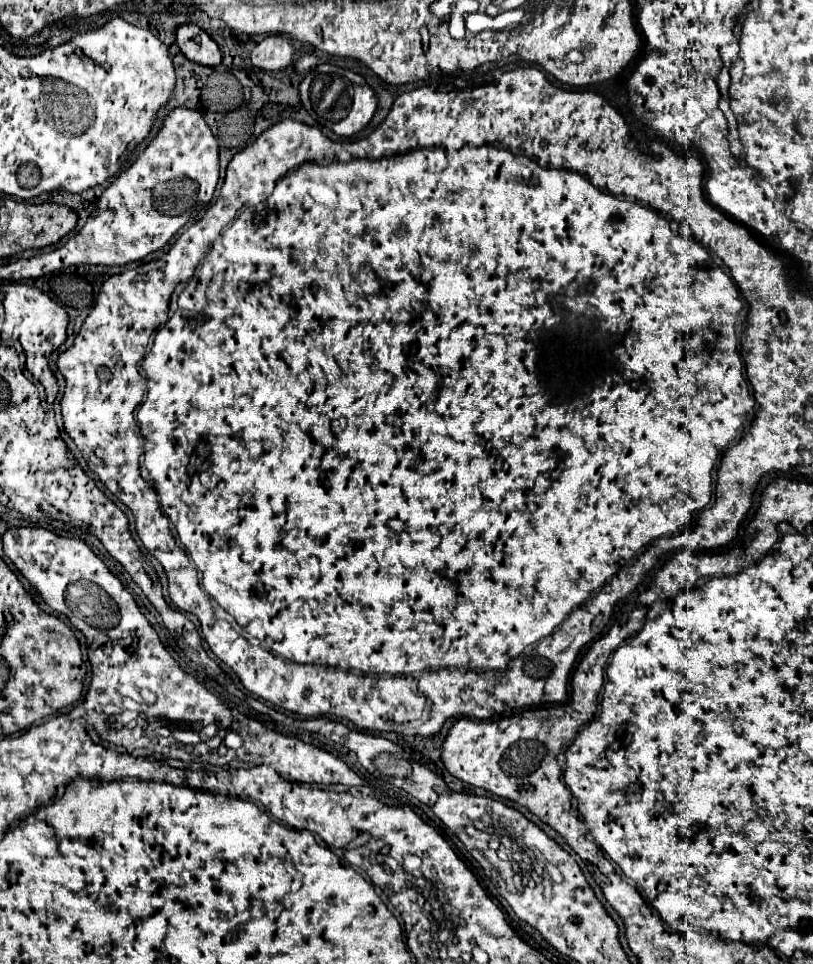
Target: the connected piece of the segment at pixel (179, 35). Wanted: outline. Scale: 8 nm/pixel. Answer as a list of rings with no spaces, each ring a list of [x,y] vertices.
[[[182,25],[176,31],[176,43],[180,51],[186,55],[186,59],[206,65],[206,67],[218,67],[222,63],[222,53],[218,45],[196,25]]]

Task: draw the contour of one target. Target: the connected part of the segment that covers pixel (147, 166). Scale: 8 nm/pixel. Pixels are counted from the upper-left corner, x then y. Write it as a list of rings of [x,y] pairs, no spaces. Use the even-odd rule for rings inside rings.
[[[178,107],[164,119],[160,133],[138,157],[138,161],[128,171],[124,171],[110,187],[104,189],[104,193],[98,199],[96,213],[88,217],[86,225],[76,235],[72,235],[66,241],[66,245],[58,247],[56,251],[11,261],[8,267],[12,272],[6,279],[8,281],[37,279],[57,273],[62,267],[65,269],[78,265],[125,266],[142,261],[148,253],[164,247],[180,227],[192,223],[208,207],[210,199],[214,197],[216,185],[218,185],[218,143],[200,111]]]

